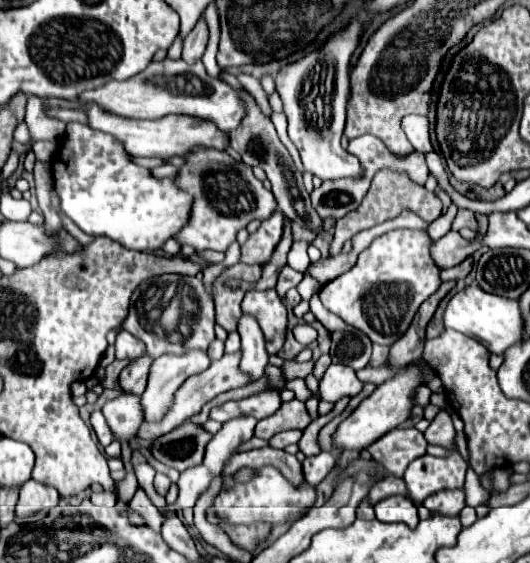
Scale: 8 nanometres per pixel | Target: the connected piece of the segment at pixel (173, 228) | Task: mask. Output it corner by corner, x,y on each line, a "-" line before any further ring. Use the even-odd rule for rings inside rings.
67,123
51,171
53,171
55,193
59,197
61,213
69,217
81,231
95,237
105,235
121,243
125,249
137,249
137,251
161,249
163,243
171,239
173,233
179,233
183,223
187,223
193,197
187,191
179,189
173,183
173,179
157,179
151,175
149,169
135,165
131,161
131,155
123,149
123,145
119,145
119,141
109,137
107,133
91,129
89,125

